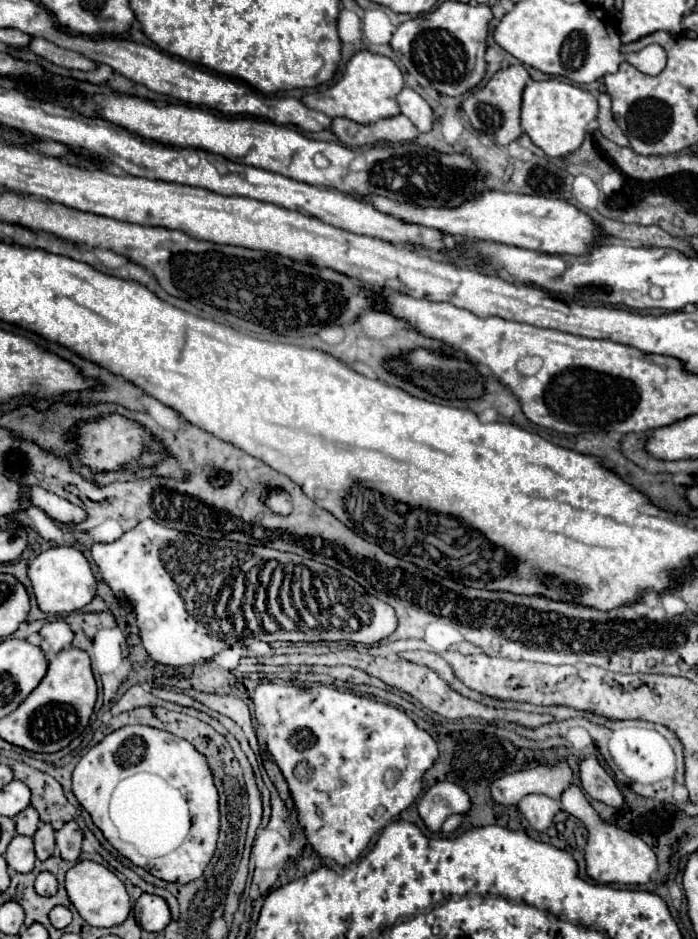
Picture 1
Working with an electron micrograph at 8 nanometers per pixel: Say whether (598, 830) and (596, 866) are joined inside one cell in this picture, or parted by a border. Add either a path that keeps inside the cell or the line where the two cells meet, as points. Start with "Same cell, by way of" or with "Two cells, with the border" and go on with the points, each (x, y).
Same cell, by way of (603, 860)

